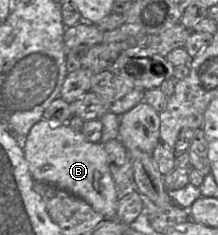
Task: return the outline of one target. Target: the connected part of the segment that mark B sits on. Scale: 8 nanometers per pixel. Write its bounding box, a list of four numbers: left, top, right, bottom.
[23,119,118,218]

